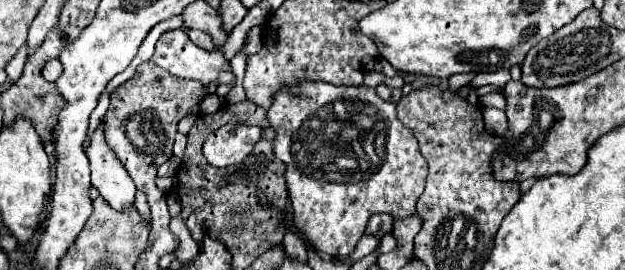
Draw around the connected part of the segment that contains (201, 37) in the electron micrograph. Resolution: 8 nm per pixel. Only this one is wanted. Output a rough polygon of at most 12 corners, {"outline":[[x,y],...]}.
{"outline":[[188,31],[188,37],[202,49],[212,51],[214,43],[206,31]]}

